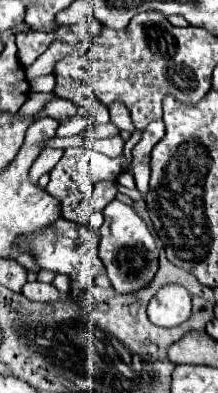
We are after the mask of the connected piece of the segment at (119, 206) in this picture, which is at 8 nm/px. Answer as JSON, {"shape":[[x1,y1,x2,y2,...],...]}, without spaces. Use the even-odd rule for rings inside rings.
{"shape":[[117,199,103,209,103,215,105,221,99,229,99,257,107,269,107,277,111,279,113,289,117,293,135,293,147,287,159,269,159,259,157,259,159,251,145,221,133,211,133,207]]}

